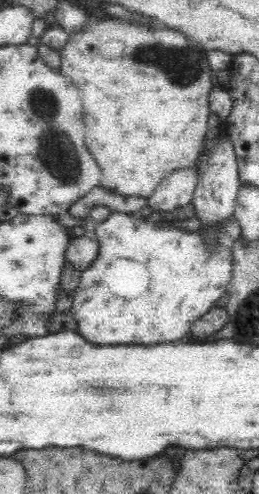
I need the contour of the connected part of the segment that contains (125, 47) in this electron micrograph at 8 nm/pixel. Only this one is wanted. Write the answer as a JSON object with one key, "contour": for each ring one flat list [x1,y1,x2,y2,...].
{"contour":[[98,20,70,33,60,56,60,73,70,78,82,92,85,144,102,171,100,187,116,194,147,199,168,173,194,167,206,144,211,113,209,94,215,83,206,51,198,43,166,26,162,30,150,28,150,32,138,32,132,26]]}

